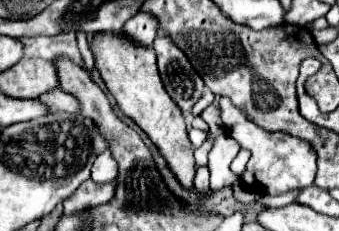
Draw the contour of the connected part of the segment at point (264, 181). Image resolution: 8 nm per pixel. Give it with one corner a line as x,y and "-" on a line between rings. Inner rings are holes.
226,97
220,99
222,109
222,123
232,139
240,143
240,147
252,153
246,171
242,173
242,185
254,193
268,193
268,195
282,195
298,187
308,187
314,183
316,177
316,151
308,141
292,137
284,132
272,132
252,123
240,109
236,109

